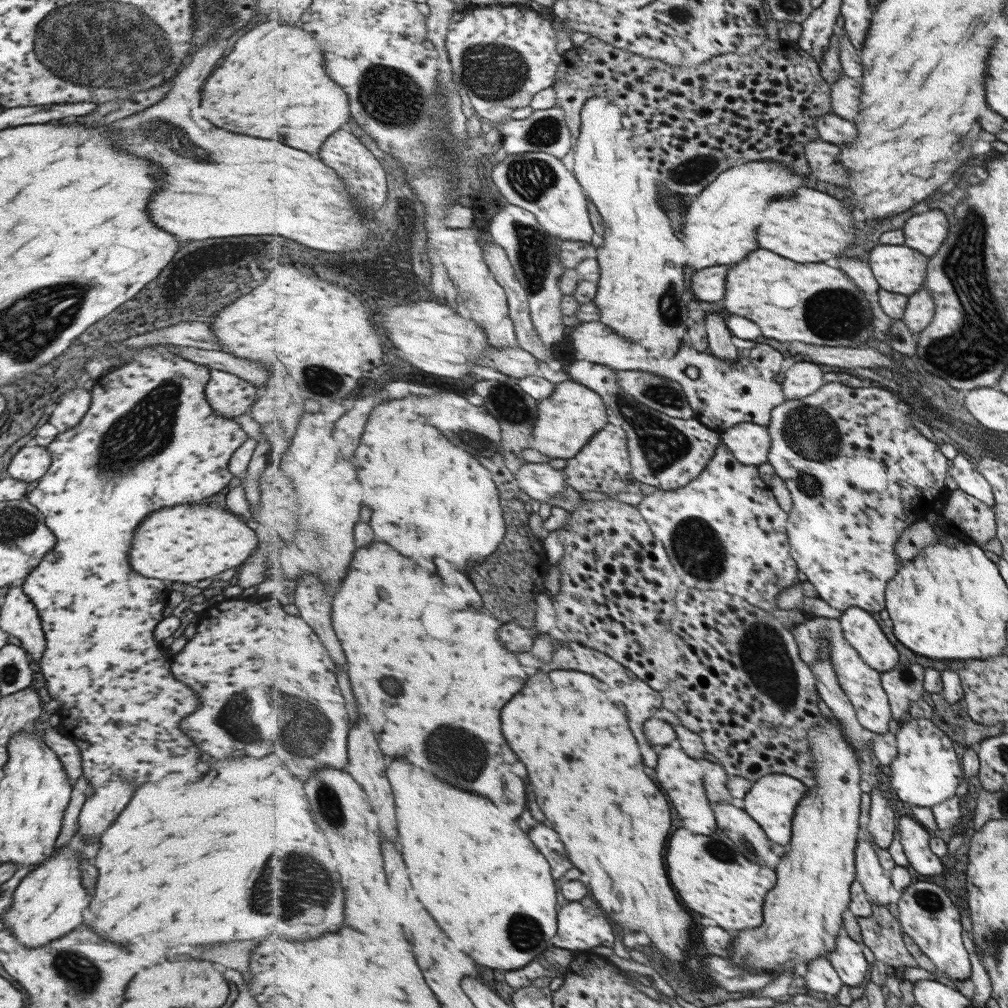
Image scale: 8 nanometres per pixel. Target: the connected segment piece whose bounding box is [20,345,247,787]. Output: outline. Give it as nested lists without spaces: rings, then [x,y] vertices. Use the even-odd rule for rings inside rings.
[[[165,345],[146,346],[139,354],[135,354],[135,358],[131,358],[131,362],[123,364],[123,366],[115,367],[94,381],[90,392],[90,403],[88,410],[85,412],[84,418],[61,434],[57,433],[55,438],[46,446],[50,452],[51,462],[48,469],[38,478],[37,486],[31,489],[23,496],[29,504],[32,504],[43,516],[45,526],[53,533],[55,537],[55,546],[42,558],[39,563],[25,578],[21,580],[23,592],[30,598],[33,606],[36,608],[40,618],[40,626],[44,634],[44,649],[38,660],[41,674],[47,686],[47,693],[51,699],[58,700],[59,706],[57,714],[60,718],[55,728],[61,736],[65,736],[77,746],[81,755],[82,776],[89,782],[91,787],[104,785],[106,782],[120,781],[131,782],[133,786],[141,784],[143,778],[153,772],[153,778],[163,778],[165,774],[179,774],[179,778],[183,778],[183,782],[198,782],[202,778],[203,773],[209,770],[207,762],[200,762],[198,749],[191,744],[191,740],[177,728],[179,720],[183,716],[187,716],[189,712],[195,710],[195,694],[184,684],[179,684],[178,680],[173,680],[169,672],[170,657],[164,655],[165,649],[160,644],[155,644],[153,639],[153,626],[156,626],[161,618],[161,610],[165,608],[167,594],[169,594],[169,582],[161,582],[161,580],[151,580],[151,578],[143,578],[135,572],[131,572],[129,562],[127,562],[127,552],[129,552],[129,544],[131,544],[131,536],[133,530],[137,528],[137,524],[147,518],[151,512],[159,510],[159,508],[167,508],[167,506],[177,506],[177,504],[189,504],[189,502],[197,502],[203,498],[213,498],[221,491],[232,474],[228,471],[227,465],[231,453],[245,442],[246,434],[241,427],[234,422],[233,419],[227,420],[223,416],[218,416],[216,412],[207,404],[205,400],[204,387],[209,381],[209,370],[203,366],[197,366],[189,360],[183,360],[181,356],[171,354],[169,350],[165,350]],[[137,614],[145,614],[151,616],[155,620],[135,620]]]

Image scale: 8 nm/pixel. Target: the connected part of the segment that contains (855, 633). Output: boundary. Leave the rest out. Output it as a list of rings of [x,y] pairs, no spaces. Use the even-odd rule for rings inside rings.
[[[852,606],[843,611],[839,620],[845,638],[859,651],[863,660],[881,672],[893,670],[899,664],[899,652],[881,630],[871,611]]]

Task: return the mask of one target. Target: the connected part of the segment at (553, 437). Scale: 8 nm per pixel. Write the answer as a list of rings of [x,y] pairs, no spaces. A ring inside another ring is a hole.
[[[570,378],[557,384],[555,392],[540,401],[539,419],[534,428],[531,449],[553,458],[571,459],[582,452],[589,440],[609,424],[604,398],[591,387],[583,386]]]

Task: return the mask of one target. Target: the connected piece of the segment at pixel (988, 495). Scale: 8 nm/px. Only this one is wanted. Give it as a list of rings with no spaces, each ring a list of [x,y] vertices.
[[[956,454],[952,463],[951,476],[957,484],[957,489],[992,507],[994,499],[989,483],[976,471],[973,463],[963,454]]]

